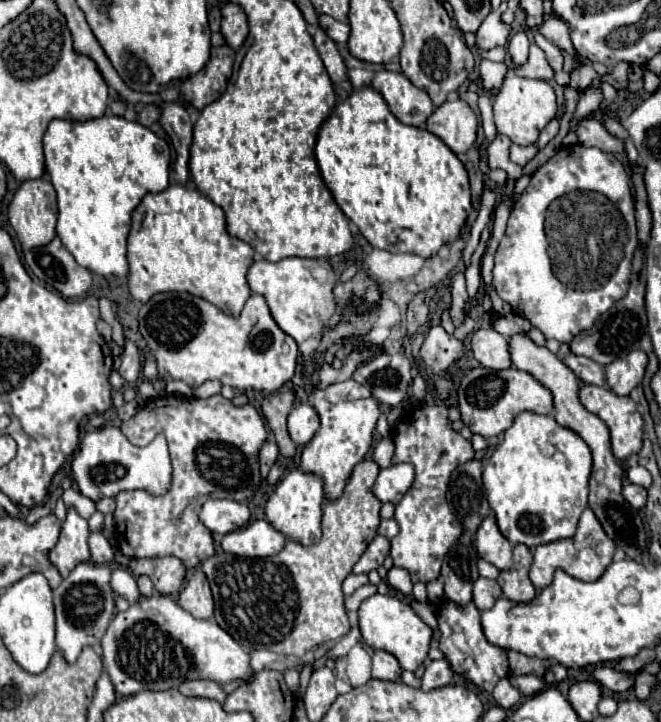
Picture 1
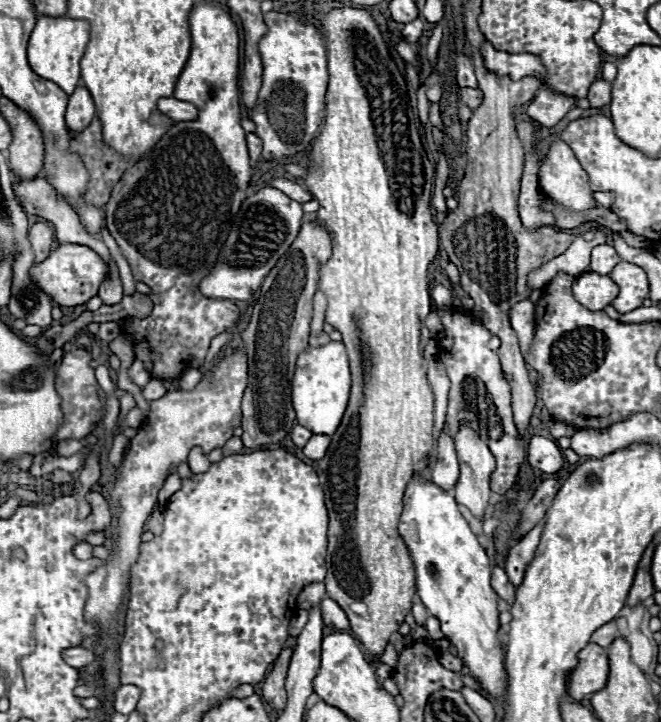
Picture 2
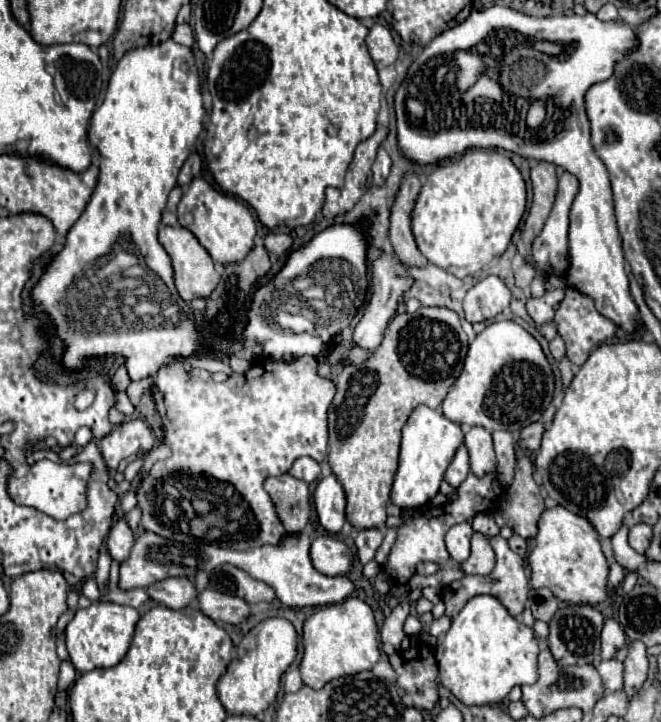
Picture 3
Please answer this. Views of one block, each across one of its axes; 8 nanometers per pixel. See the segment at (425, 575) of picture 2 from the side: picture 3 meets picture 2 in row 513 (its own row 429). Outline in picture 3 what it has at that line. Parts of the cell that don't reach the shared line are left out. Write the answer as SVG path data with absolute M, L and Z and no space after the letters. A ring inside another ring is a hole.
M418 406L402 428L400 464L394 478L390 502L400 510L422 508L426 502L430 502L438 494L440 482L444 480L444 472L454 458L456 448L462 444L462 438L464 434L460 426L450 422L442 412L432 410L428 406Z

